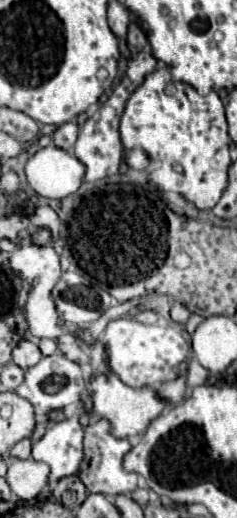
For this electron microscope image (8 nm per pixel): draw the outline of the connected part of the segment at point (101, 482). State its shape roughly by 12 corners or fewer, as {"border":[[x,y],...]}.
{"border":[[109,423],[85,427],[85,459],[77,471],[89,493],[137,489],[123,469],[127,439],[113,439]]}

